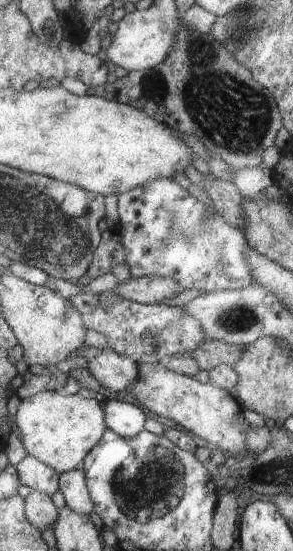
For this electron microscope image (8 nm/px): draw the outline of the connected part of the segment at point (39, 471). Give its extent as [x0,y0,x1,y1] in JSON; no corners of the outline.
[17,453,61,497]

